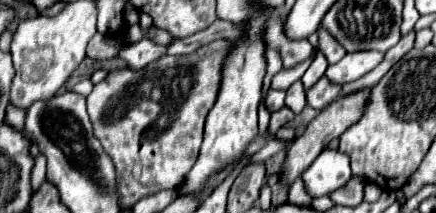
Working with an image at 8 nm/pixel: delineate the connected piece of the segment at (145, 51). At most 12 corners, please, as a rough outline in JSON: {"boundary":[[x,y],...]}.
{"boundary":[[150,38],[128,44],[120,58],[134,70],[156,62],[166,54]]}

